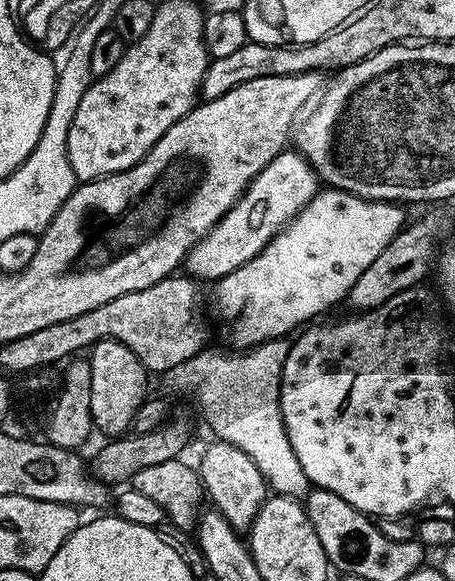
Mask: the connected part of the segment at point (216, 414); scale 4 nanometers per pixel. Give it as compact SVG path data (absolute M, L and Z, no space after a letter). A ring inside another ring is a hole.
M278 338L249 350L231 352L232 355L204 349L192 359L170 368L162 375L162 381L178 393L194 391L212 435L244 451L260 468L267 486L277 496L302 499L309 493L310 484L288 441L279 407L279 387L290 346L285 338Z

